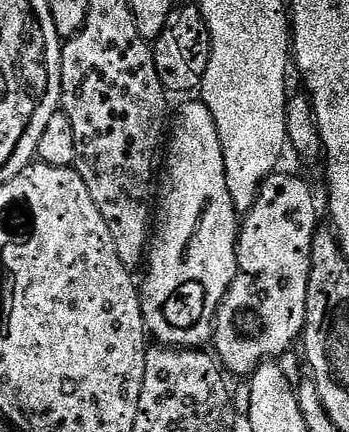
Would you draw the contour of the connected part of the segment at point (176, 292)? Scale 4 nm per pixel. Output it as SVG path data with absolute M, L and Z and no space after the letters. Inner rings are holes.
M195 98L188 104L179 108L179 113L170 121L169 139L165 144L165 158L167 154L167 173L163 176L163 193L159 196L159 225L155 228L149 240L149 255L145 260L147 268L147 281L141 284L141 299L143 301L143 321L147 323L147 330L152 341L169 348L186 348L188 350L199 350L212 343L215 334L215 322L222 300L237 274L237 258L239 254L239 230L241 227L240 213L235 211L233 198L229 198L229 182L225 178L225 154L221 150L221 138L217 134L217 126L213 122L213 114L203 104L202 99Z

